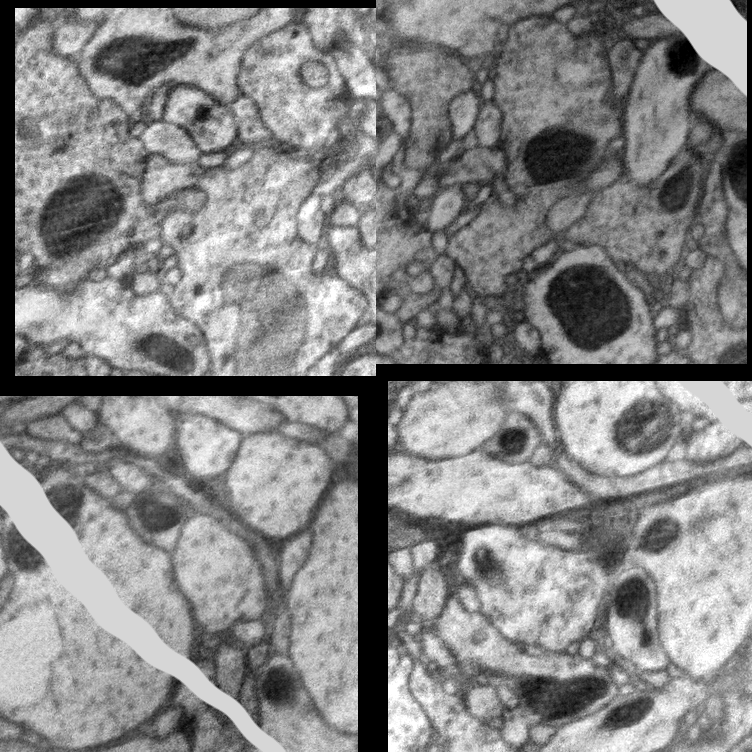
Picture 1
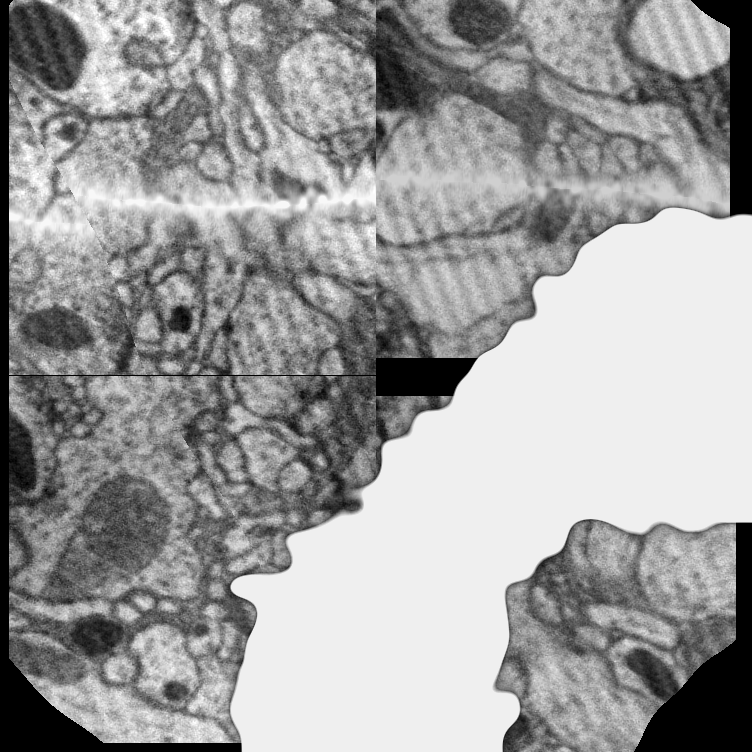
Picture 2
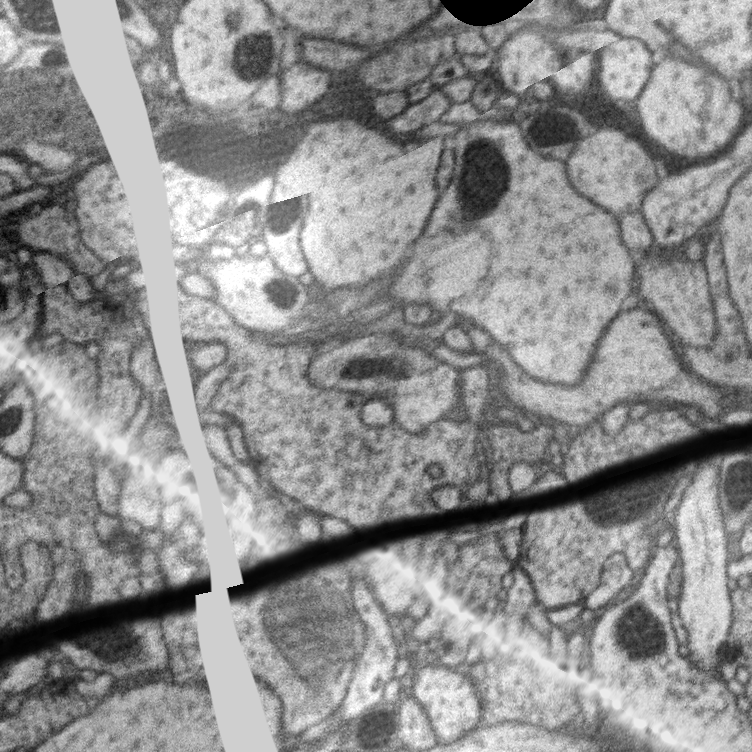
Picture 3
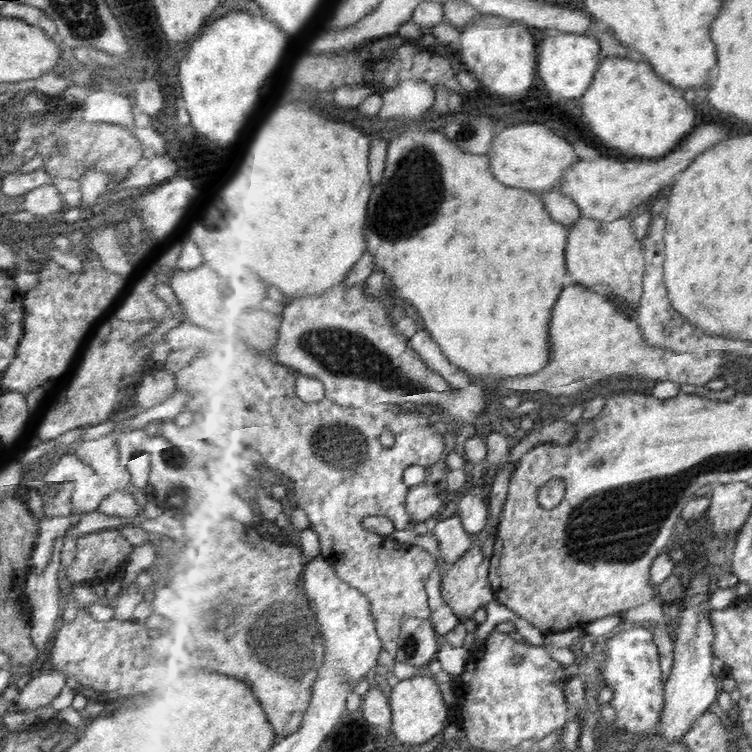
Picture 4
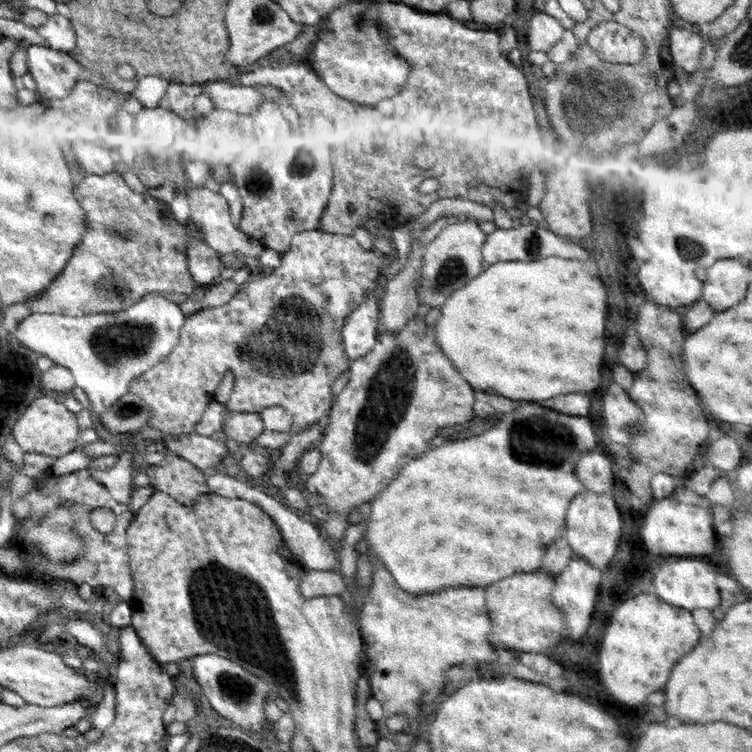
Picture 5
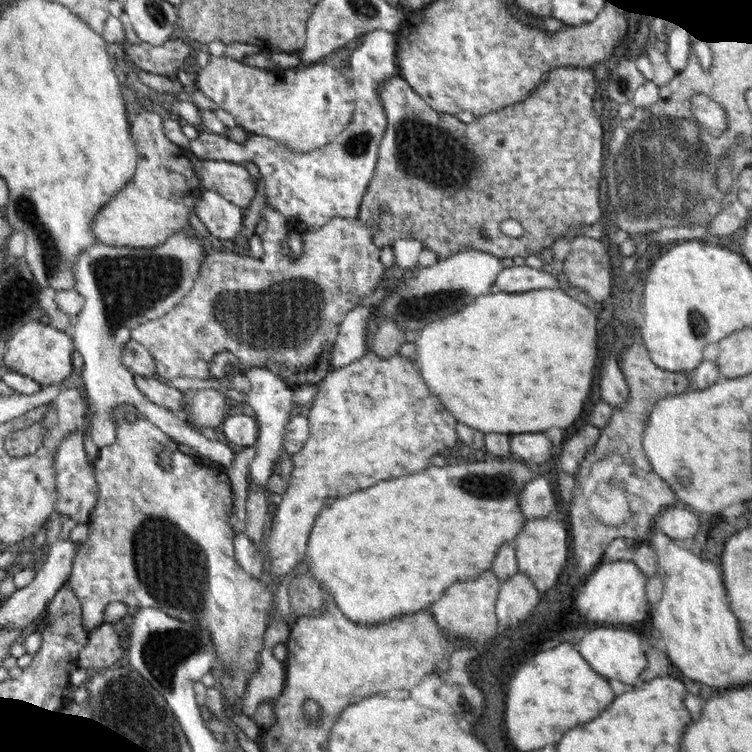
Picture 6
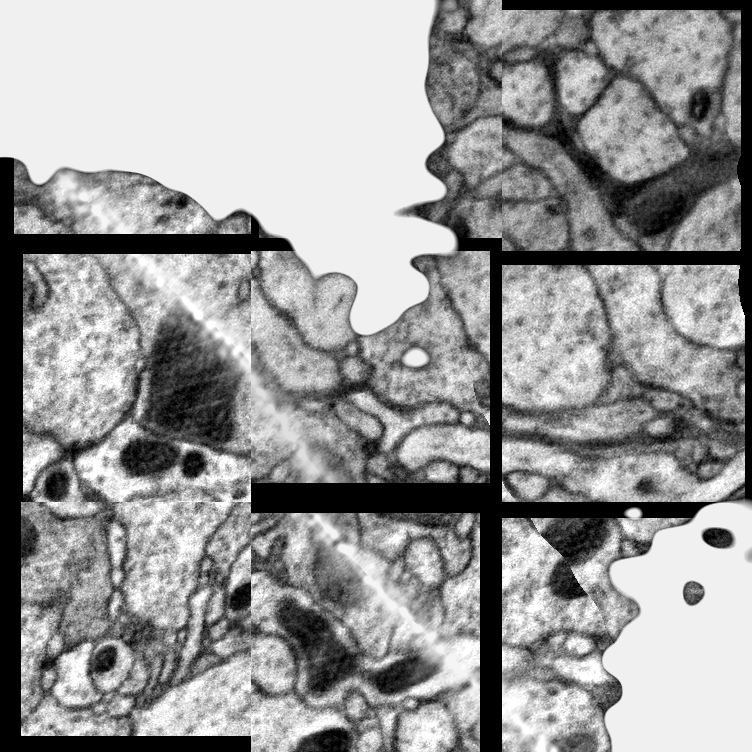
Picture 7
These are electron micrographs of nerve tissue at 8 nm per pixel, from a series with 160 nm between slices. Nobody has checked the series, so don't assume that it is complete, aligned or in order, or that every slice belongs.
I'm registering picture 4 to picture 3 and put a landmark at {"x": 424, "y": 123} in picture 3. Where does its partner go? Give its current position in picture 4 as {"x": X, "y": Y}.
{"x": 386, "y": 93}

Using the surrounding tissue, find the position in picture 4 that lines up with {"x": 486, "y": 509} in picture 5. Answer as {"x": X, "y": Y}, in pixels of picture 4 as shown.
{"x": 488, "y": 268}

